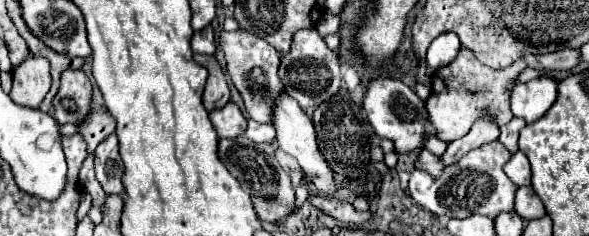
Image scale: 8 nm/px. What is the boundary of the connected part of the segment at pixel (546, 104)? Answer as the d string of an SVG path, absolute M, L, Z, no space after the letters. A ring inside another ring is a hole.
M538 78L526 84L516 84L512 90L512 112L528 124L542 118L556 102L558 84L552 78Z

